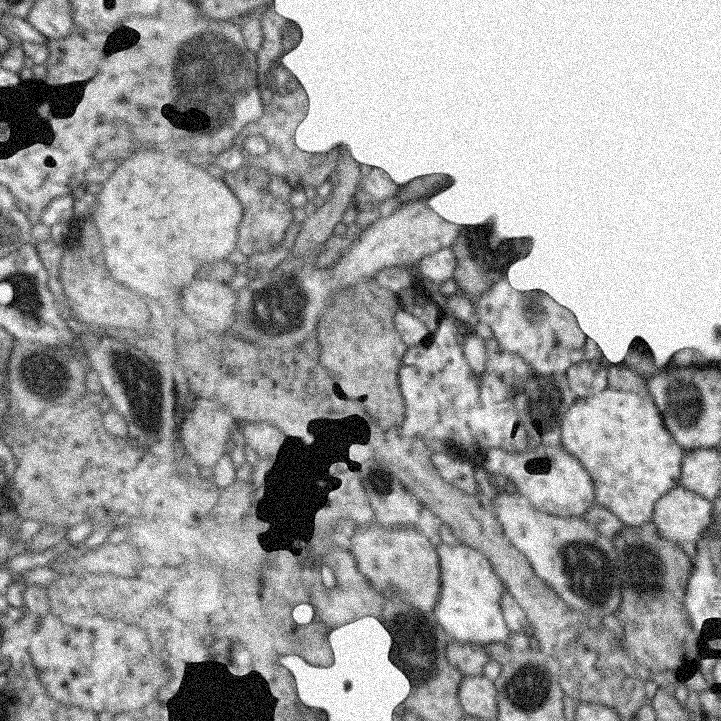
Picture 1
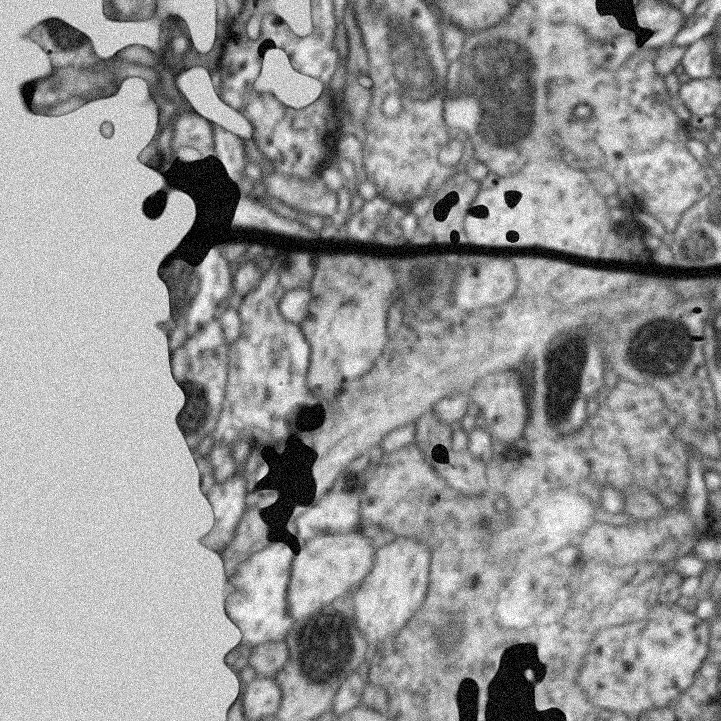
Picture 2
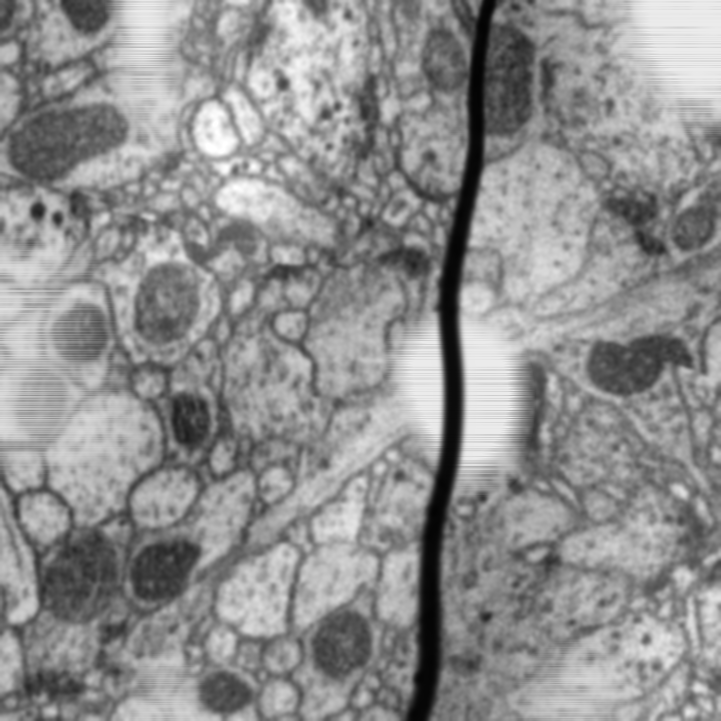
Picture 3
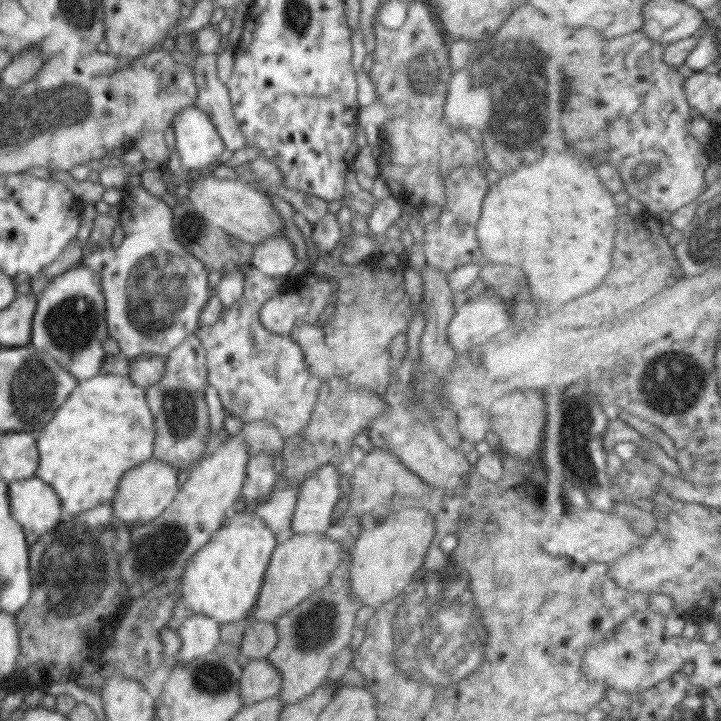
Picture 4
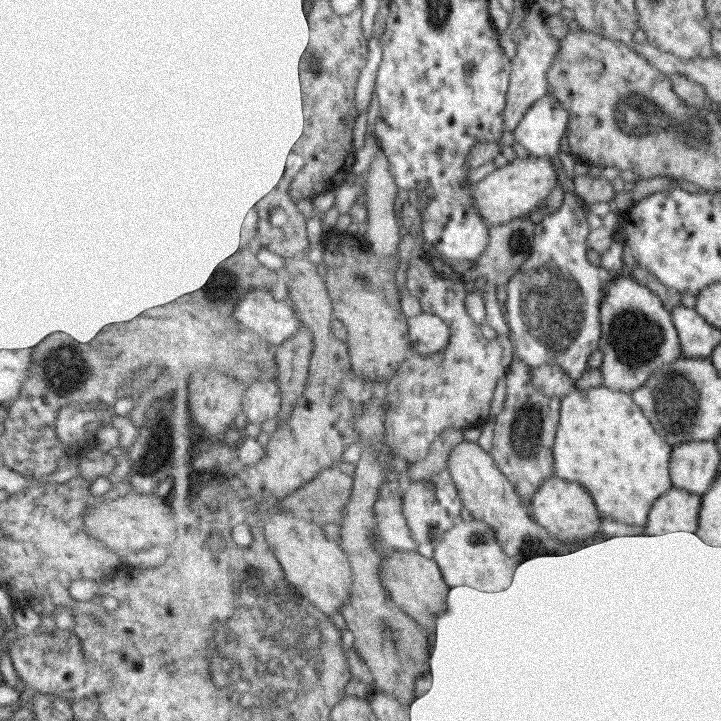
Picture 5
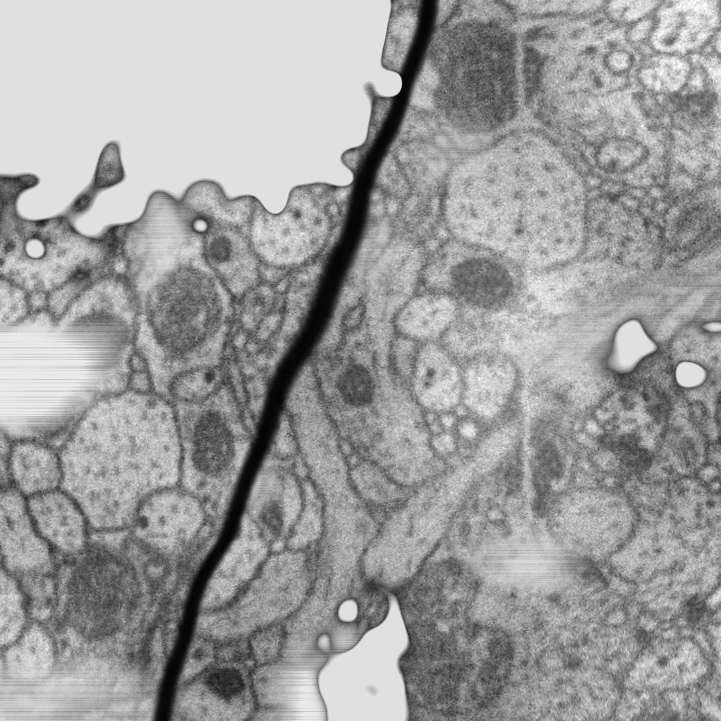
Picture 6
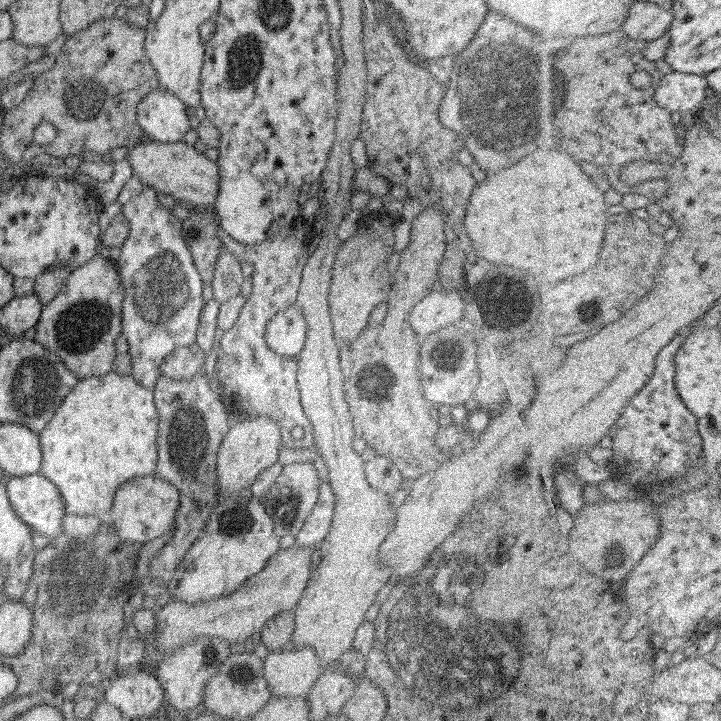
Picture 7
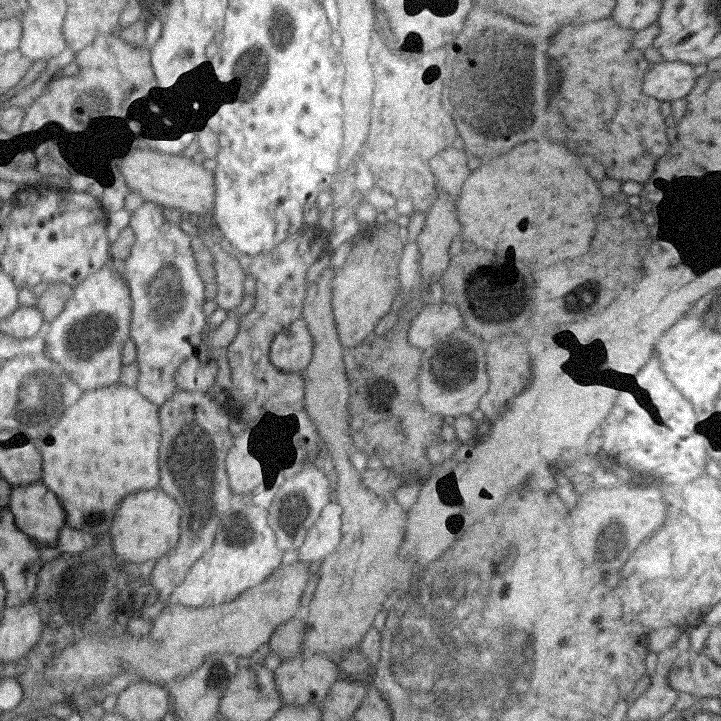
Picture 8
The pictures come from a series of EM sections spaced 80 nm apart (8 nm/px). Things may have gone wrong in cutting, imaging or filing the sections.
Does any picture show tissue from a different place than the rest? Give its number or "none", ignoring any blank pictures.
none

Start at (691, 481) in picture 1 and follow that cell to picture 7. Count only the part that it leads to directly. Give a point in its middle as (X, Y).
(15, 450)

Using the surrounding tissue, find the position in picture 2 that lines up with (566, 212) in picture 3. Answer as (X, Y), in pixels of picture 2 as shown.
(573, 229)

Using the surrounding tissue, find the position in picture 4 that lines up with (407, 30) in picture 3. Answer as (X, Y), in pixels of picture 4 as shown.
(389, 37)

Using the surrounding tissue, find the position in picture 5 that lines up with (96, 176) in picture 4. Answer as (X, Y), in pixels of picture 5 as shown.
(610, 190)

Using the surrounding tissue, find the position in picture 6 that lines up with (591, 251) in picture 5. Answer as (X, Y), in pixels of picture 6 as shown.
(142, 255)

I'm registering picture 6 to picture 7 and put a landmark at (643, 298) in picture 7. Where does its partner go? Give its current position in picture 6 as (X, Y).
(629, 283)

